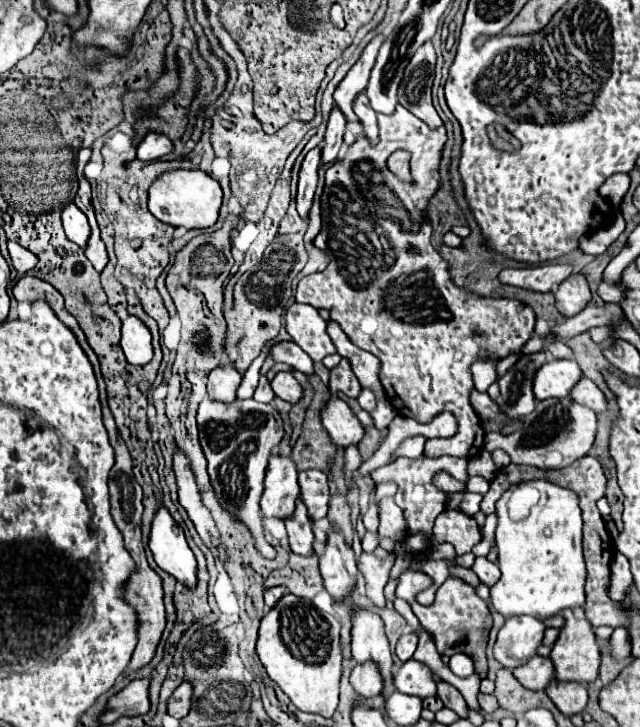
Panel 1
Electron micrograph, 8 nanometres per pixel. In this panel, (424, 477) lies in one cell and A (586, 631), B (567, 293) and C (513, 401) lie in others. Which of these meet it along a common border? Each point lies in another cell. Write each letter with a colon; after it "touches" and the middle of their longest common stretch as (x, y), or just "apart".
A: apart
B: apart
C: apart

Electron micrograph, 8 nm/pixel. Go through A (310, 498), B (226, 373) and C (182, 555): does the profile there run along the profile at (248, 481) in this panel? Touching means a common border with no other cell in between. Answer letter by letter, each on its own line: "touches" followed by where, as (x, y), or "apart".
A: apart
B: touches (221, 401)
C: apart

